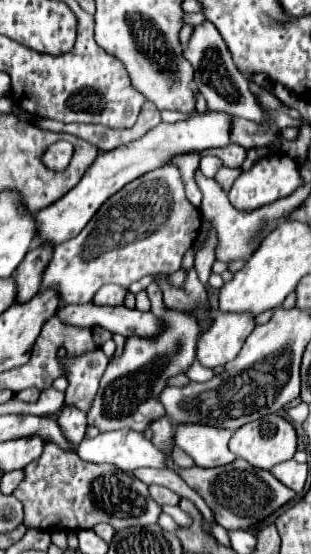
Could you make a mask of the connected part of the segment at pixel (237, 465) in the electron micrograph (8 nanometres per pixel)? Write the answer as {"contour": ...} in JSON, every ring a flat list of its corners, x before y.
{"contour":[[164,416,160,420,156,420,152,426,152,444,164,452,170,470,178,472,188,484,190,488,194,488,210,506,216,522,220,526,224,526,226,530,246,530,252,524,258,524,262,518,266,518,270,512,278,510,282,504,286,504,288,500,294,498,294,492,290,488,286,488,282,482,278,482,270,472,266,470,258,470,252,468,246,460,234,460,228,466,218,466,218,468,200,468,200,466,192,466,192,468,180,468,172,462,170,452,170,440,172,440,172,424,170,420]]}

